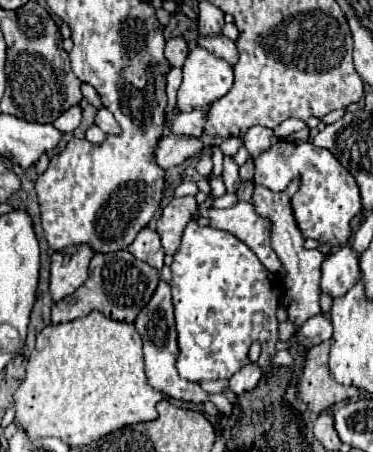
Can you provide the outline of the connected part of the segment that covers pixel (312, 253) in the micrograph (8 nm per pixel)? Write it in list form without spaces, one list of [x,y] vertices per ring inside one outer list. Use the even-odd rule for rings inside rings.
[[[295,178],[287,189],[276,193],[266,186],[258,184],[254,188],[254,204],[256,204],[258,214],[262,214],[264,218],[270,218],[270,222],[272,222],[272,246],[286,270],[284,282],[286,282],[286,296],[290,298],[288,316],[292,322],[296,322],[300,326],[304,320],[308,320],[310,316],[316,316],[320,312],[320,304],[318,304],[320,276],[322,276],[322,262],[326,260],[326,256],[318,248],[316,250],[304,248],[304,234],[296,224],[291,202],[291,197],[298,190],[298,186],[300,186],[300,179]]]

